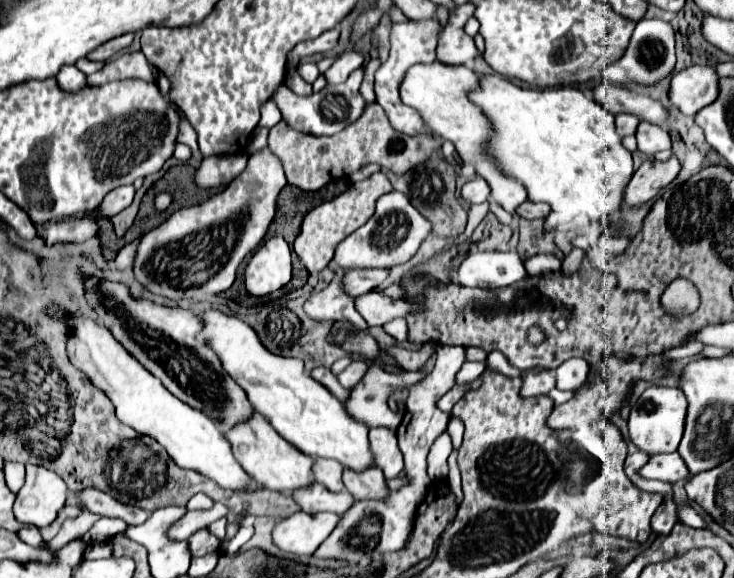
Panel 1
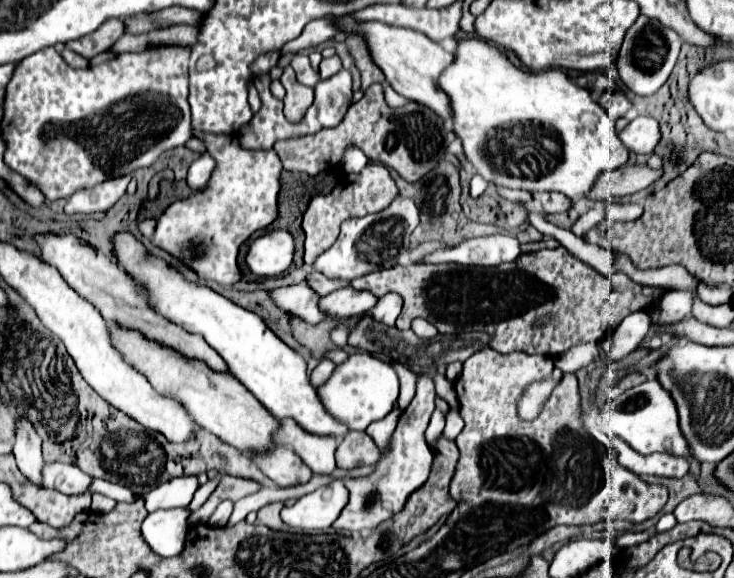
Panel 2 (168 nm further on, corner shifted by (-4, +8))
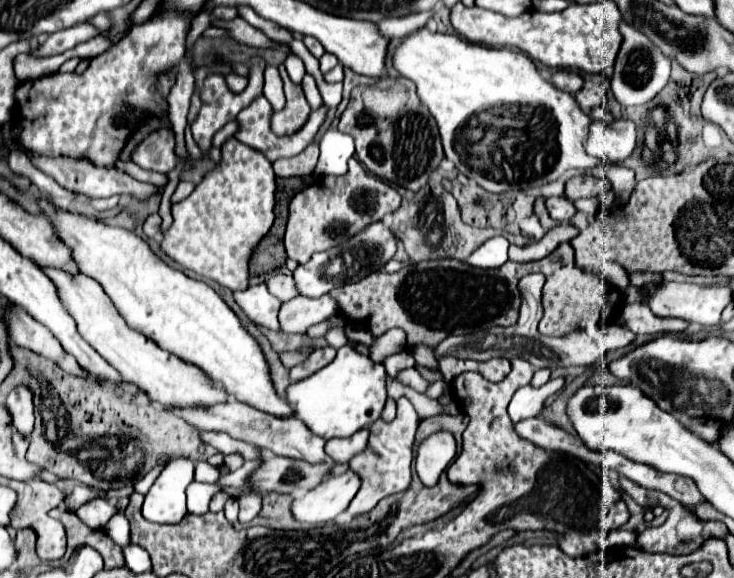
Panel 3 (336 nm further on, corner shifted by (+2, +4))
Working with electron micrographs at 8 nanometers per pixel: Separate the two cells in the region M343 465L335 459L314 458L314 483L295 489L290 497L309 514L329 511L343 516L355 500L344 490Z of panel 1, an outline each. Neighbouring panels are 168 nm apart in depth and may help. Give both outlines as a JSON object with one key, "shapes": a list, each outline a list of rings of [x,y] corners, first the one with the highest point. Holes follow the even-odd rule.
{"shapes":[[[[314,458],[314,482],[325,486],[328,491],[344,491],[343,465],[335,459]]],[[[317,482],[310,483],[306,487],[295,489],[290,493],[290,497],[297,502],[300,510],[309,514],[317,514],[329,511],[336,515],[343,516],[346,509],[350,507],[355,500],[351,493],[346,490],[332,492]]]]}

